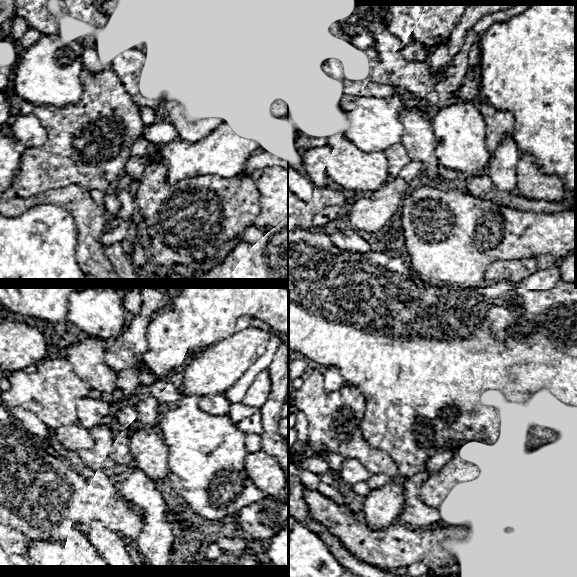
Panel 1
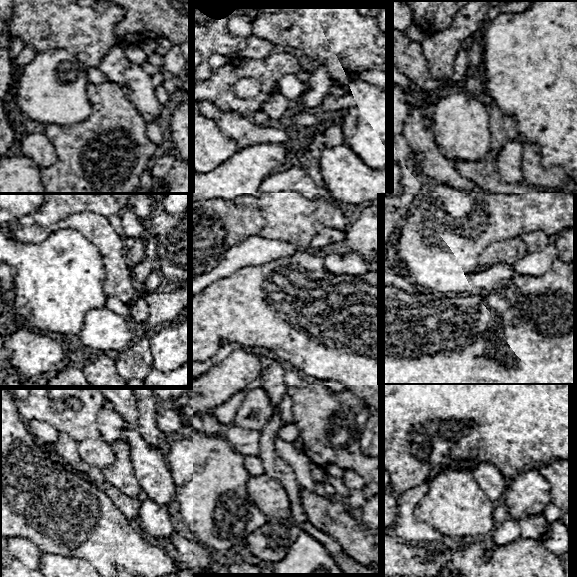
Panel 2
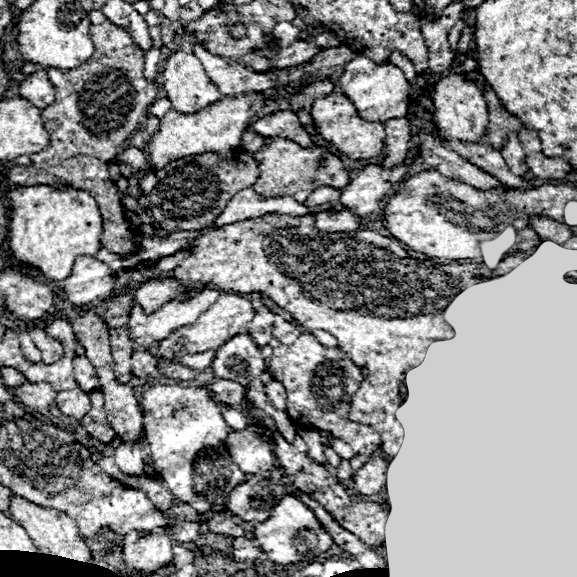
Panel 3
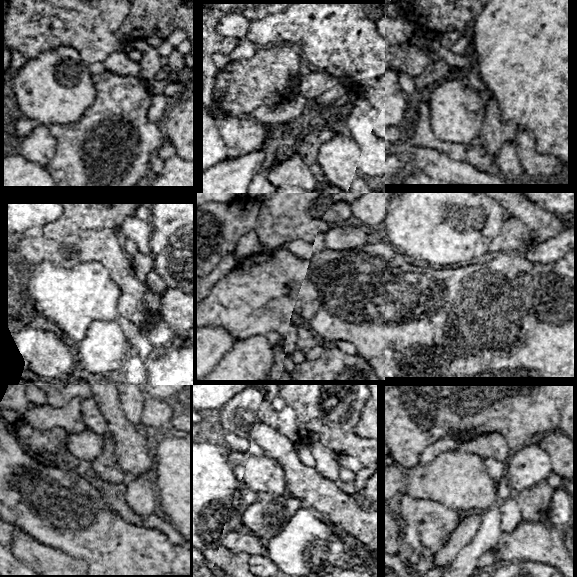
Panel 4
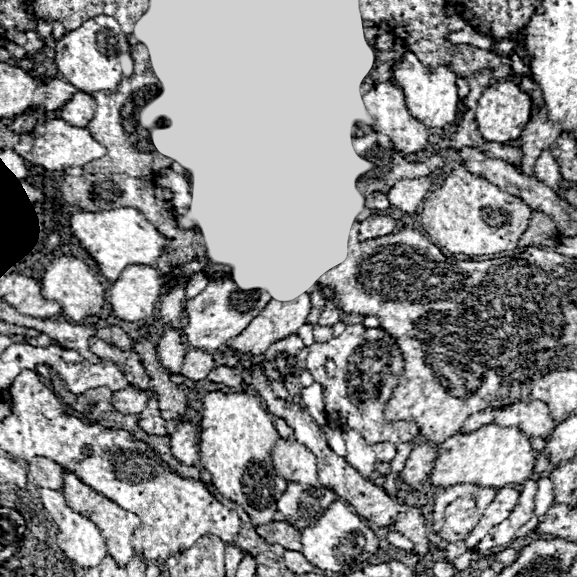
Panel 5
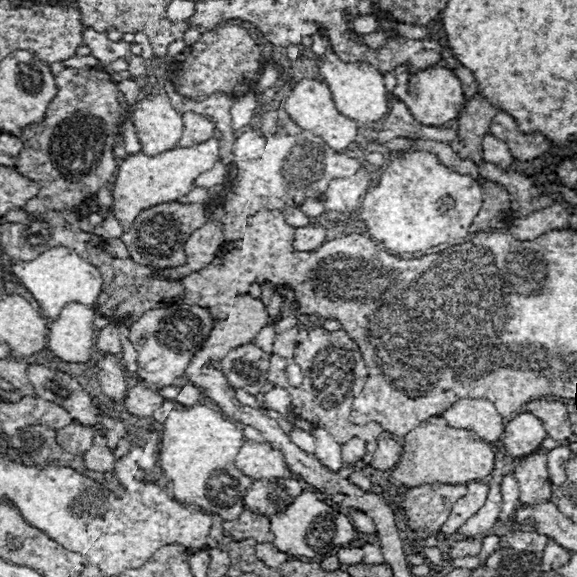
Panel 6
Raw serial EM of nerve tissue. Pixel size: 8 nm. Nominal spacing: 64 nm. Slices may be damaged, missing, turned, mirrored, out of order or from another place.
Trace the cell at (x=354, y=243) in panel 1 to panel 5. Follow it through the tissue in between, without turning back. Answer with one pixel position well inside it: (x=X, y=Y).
(x=377, y=226)

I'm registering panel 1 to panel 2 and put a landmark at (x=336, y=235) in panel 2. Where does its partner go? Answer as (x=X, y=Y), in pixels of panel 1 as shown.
(x=339, y=214)

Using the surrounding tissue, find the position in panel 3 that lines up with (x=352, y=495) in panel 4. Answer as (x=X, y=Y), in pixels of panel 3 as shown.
(x=345, y=484)

